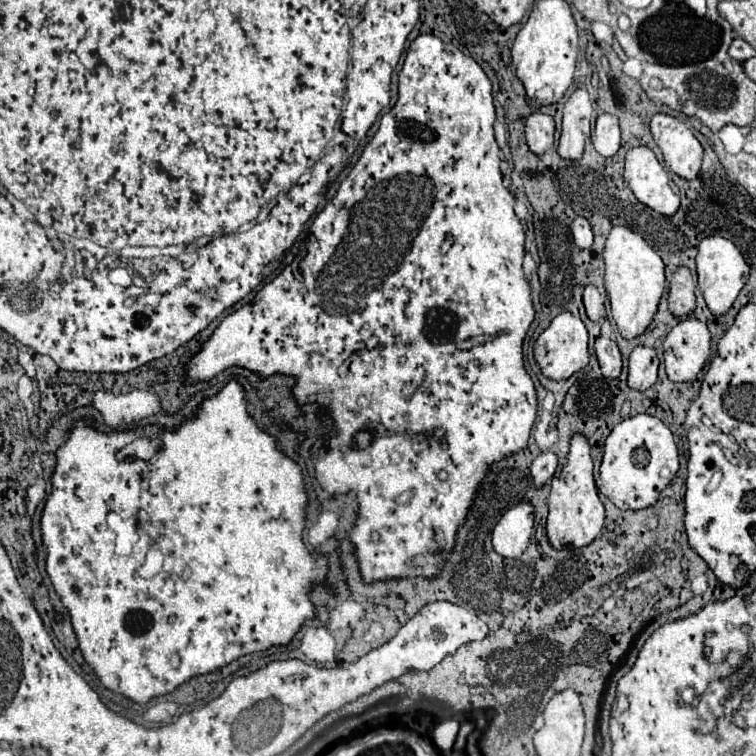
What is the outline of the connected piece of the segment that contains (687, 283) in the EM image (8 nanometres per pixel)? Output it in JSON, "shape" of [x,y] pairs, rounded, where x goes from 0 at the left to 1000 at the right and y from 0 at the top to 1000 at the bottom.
{"shape":[[[897,353],[889,364],[886,385],[884,385],[884,406],[894,419],[905,419],[918,411],[921,406],[918,385],[921,385],[921,377],[913,356]]]}

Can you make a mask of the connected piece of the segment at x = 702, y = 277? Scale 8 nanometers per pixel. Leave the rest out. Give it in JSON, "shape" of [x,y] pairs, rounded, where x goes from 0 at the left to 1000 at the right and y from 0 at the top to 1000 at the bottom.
{"shape":[[[942,311],[942,313],[929,316],[923,324],[921,354],[923,382],[929,385],[937,409],[944,417],[958,417],[968,406],[968,401],[974,398],[979,382],[984,380],[984,374],[989,369],[992,353],[987,348],[987,343],[981,340],[981,335],[976,332],[976,327],[968,319],[952,313],[952,311]]]}

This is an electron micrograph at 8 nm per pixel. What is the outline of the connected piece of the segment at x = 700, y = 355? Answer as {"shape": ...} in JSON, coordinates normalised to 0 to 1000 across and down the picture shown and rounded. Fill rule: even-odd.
{"shape":[[[910,419],[892,430],[878,451],[878,483],[886,504],[921,501],[939,472],[939,438],[934,427]]]}

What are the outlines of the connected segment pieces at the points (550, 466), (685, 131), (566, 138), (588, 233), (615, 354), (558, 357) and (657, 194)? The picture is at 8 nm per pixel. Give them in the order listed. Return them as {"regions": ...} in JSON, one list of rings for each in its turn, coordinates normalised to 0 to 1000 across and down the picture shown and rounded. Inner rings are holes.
{"regions":[[[[720,597],[706,607],[706,612],[704,612],[704,634],[706,634],[709,644],[717,644],[725,634],[733,631],[735,615],[738,615],[738,607],[735,607],[735,602],[730,597]]],[[[868,149],[860,160],[860,173],[886,226],[902,237],[921,237],[929,216],[929,192],[915,171],[889,152]]],[[[772,115],[762,118],[746,139],[743,176],[738,189],[738,205],[746,210],[767,210],[772,189],[780,181],[783,134]]],[[[762,287],[754,298],[754,306],[757,306],[759,321],[767,329],[778,329],[783,324],[783,303],[780,303],[780,295],[772,287]]],[[[791,446],[786,454],[786,464],[796,488],[796,496],[804,501],[815,501],[820,499],[823,491],[823,470],[820,462],[815,456],[815,451],[802,448],[802,446]]],[[[746,411],[735,417],[728,427],[728,433],[712,446],[706,456],[706,475],[714,483],[720,499],[725,501],[751,501],[767,488],[772,488],[780,478],[778,467],[778,435],[770,427],[767,419],[759,419],[754,411]]],[[[839,194],[828,202],[825,237],[841,263],[868,282],[886,287],[897,279],[899,250],[860,194]]]]}

